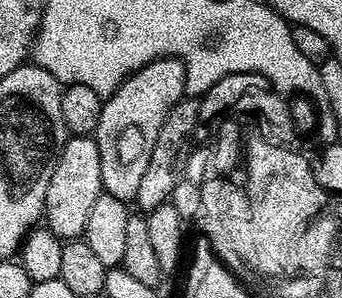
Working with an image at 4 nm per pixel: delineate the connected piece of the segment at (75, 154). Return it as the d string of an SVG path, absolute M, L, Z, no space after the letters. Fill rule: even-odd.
M89 135L68 138L53 169L53 177L49 177L49 190L45 193L43 219L47 230L52 231L60 241L82 237L85 225L89 225L89 212L102 194L101 153L94 138Z

